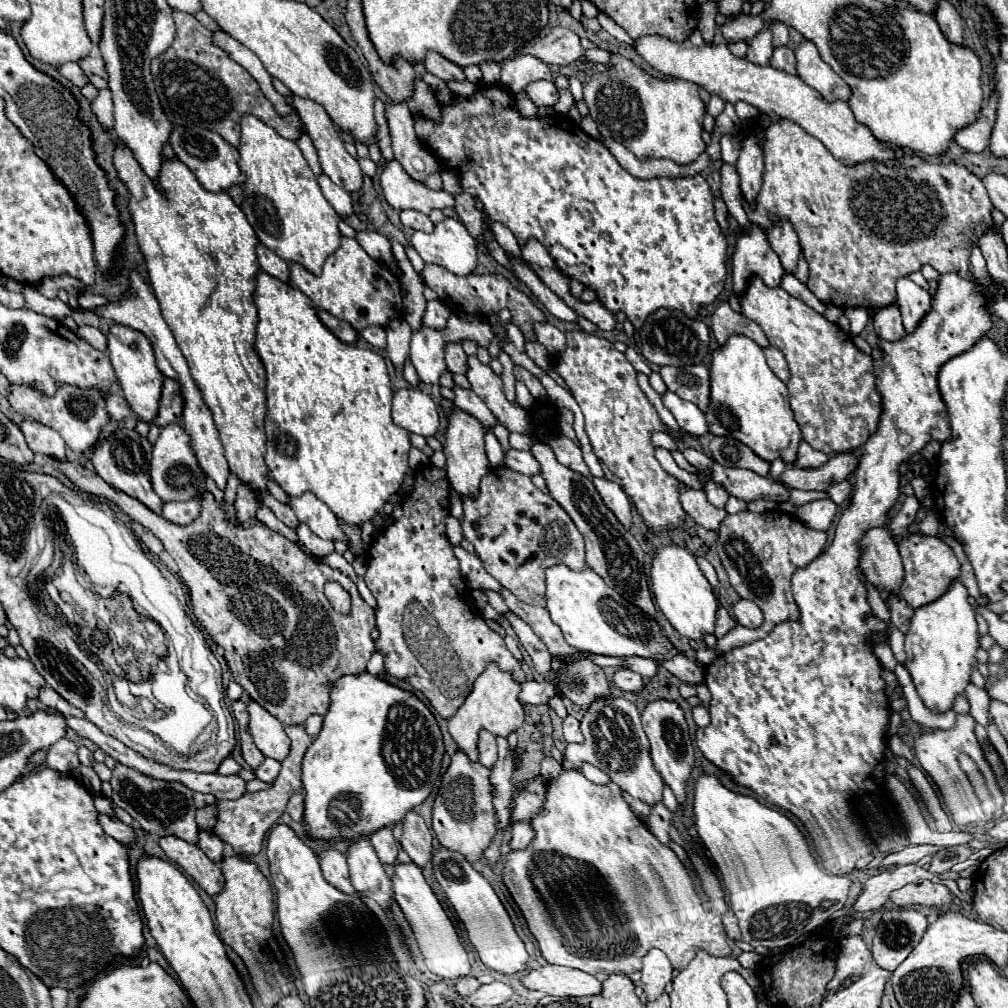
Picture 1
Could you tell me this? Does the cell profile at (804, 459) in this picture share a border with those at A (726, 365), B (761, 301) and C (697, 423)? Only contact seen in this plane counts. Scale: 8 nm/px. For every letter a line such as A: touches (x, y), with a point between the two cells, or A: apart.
A: touches (796, 451)
B: touches (815, 448)
C: apart

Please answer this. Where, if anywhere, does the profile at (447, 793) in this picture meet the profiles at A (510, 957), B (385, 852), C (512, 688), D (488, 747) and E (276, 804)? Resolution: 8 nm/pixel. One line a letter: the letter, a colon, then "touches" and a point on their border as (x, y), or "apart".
A: touches (460, 853)
B: apart
C: touches (467, 755)
D: touches (484, 764)
E: apart

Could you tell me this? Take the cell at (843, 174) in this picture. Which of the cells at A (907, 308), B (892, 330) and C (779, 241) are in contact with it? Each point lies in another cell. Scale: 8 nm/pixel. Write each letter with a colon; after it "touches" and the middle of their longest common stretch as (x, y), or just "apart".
A: touches (894, 286)
B: touches (883, 306)
C: touches (793, 230)

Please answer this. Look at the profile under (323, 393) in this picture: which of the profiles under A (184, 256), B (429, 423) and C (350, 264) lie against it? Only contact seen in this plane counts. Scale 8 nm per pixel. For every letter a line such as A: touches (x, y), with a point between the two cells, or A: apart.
A: touches (265, 372)
B: touches (393, 419)
C: touches (303, 294)

